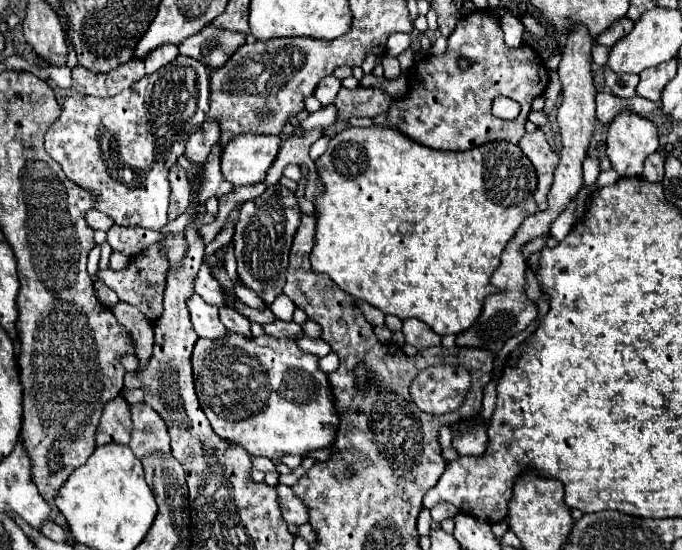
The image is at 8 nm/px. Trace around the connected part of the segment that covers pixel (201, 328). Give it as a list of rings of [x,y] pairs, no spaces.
[[[194,294],[188,300],[188,308],[190,308],[190,316],[192,316],[192,326],[200,338],[216,340],[216,338],[224,338],[228,334],[228,330],[224,328],[224,324],[218,318],[218,308],[206,304],[198,294]]]

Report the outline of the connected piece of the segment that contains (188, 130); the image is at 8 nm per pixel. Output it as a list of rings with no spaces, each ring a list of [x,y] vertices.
[[[178,56],[158,72],[144,76],[132,88],[112,96],[96,98],[72,94],[62,106],[60,118],[46,132],[46,150],[62,166],[64,174],[98,194],[96,208],[106,212],[120,226],[142,226],[142,228],[162,228],[168,224],[168,200],[170,184],[168,170],[180,154],[184,154],[184,144],[190,134],[198,132],[206,120],[210,98],[210,78],[208,68],[188,56]]]

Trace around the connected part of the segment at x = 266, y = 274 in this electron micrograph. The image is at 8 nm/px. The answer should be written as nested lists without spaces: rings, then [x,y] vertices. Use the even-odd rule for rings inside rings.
[[[274,184],[266,188],[262,196],[256,200],[244,202],[240,208],[240,220],[236,224],[234,246],[236,246],[236,262],[238,276],[246,288],[252,288],[260,294],[260,298],[270,306],[286,284],[286,268],[288,268],[288,252],[294,240],[294,234],[300,226],[302,212],[298,200],[292,190],[282,184]]]

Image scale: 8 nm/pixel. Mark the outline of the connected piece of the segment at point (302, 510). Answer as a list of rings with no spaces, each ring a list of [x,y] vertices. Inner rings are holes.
[[[278,484],[276,492],[278,492],[278,504],[282,508],[282,518],[288,524],[298,524],[298,526],[306,524],[308,522],[308,508],[304,506],[304,502],[300,498],[296,498],[294,492],[284,484]]]

